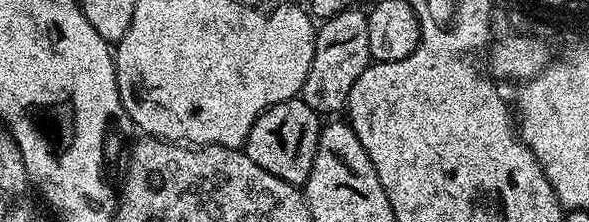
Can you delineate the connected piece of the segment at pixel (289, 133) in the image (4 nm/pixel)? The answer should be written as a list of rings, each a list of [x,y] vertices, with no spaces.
[[[302,97],[286,99],[265,109],[255,118],[247,134],[245,153],[249,161],[253,161],[253,165],[261,165],[265,173],[273,173],[273,177],[286,183],[303,185],[313,169],[320,130],[320,115],[309,109]]]

